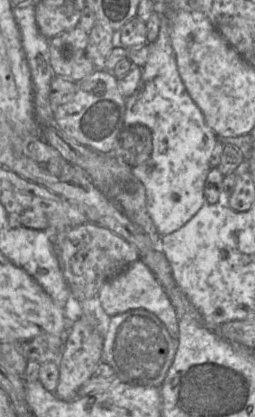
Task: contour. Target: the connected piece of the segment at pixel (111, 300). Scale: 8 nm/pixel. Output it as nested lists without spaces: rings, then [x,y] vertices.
[[[138,259],[106,281],[100,288],[98,296],[103,310],[110,317],[133,309],[146,309],[160,319],[173,339],[178,340],[178,317],[175,309],[155,275],[142,260]]]

